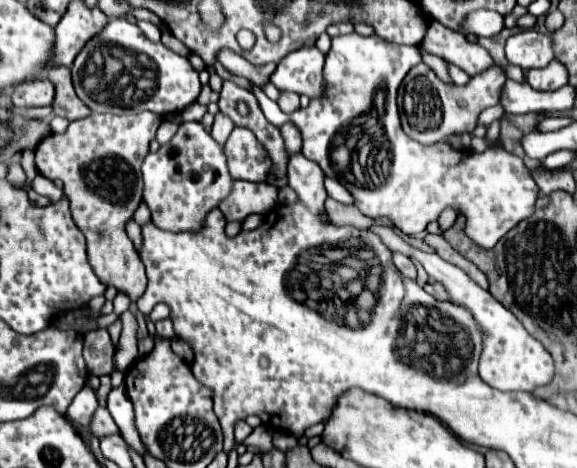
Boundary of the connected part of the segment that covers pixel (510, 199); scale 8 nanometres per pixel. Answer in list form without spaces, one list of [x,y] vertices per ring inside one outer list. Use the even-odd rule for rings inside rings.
[[[344,34],[332,38],[332,48],[326,54],[324,78],[326,78],[326,92],[322,98],[310,100],[308,108],[300,108],[298,112],[290,114],[290,120],[298,126],[302,134],[302,154],[316,162],[328,178],[340,180],[342,186],[356,198],[356,206],[366,216],[388,216],[396,228],[404,234],[414,236],[426,230],[426,226],[440,216],[446,206],[454,206],[458,212],[466,216],[466,234],[480,246],[492,248],[510,228],[514,228],[520,220],[534,212],[534,202],[538,198],[538,186],[522,166],[522,176],[500,178],[494,172],[502,172],[504,164],[500,158],[506,150],[496,150],[494,146],[484,152],[460,152],[450,148],[444,142],[438,144],[420,144],[412,140],[400,126],[398,106],[396,106],[396,90],[410,68],[422,62],[420,46],[398,46],[390,44],[382,38],[374,36],[360,36],[360,34]],[[384,92],[384,106],[376,106],[376,94]]]

